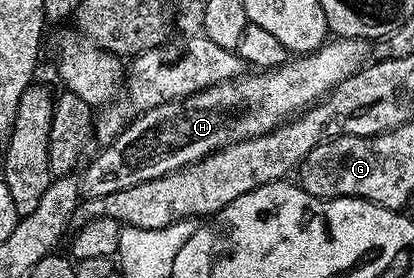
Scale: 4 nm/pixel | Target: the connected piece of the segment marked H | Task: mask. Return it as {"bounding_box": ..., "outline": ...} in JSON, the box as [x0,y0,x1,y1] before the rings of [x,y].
{"bounding_box":[81,37,369,198],"outline":[[[357,37],[331,39],[324,43],[322,47],[315,50],[315,52],[299,55],[294,59],[288,59],[278,68],[252,72],[252,77],[247,77],[248,75],[240,75],[236,77],[234,81],[226,81],[220,85],[214,85],[200,93],[194,93],[188,97],[182,97],[180,101],[161,103],[161,107],[153,107],[149,111],[145,111],[142,115],[136,117],[135,120],[130,121],[130,123],[126,125],[120,140],[114,141],[111,145],[102,146],[102,148],[98,150],[100,153],[88,163],[87,170],[85,170],[84,173],[81,173],[82,196],[84,198],[89,198],[100,197],[101,195],[113,195],[113,191],[125,191],[125,187],[137,187],[137,183],[149,183],[151,179],[161,179],[163,175],[169,175],[186,165],[192,165],[198,161],[204,161],[210,153],[215,153],[218,149],[223,149],[227,145],[232,145],[233,143],[244,141],[245,139],[253,139],[257,135],[265,135],[269,131],[273,131],[279,125],[283,125],[293,117],[298,117],[299,114],[305,112],[306,109],[310,109],[311,106],[318,104],[323,98],[327,97],[328,94],[331,94],[343,80],[349,79],[350,76],[354,75],[354,73],[358,72],[363,66],[367,65],[369,61],[369,57],[367,57],[367,45],[368,42],[366,40]]]}

